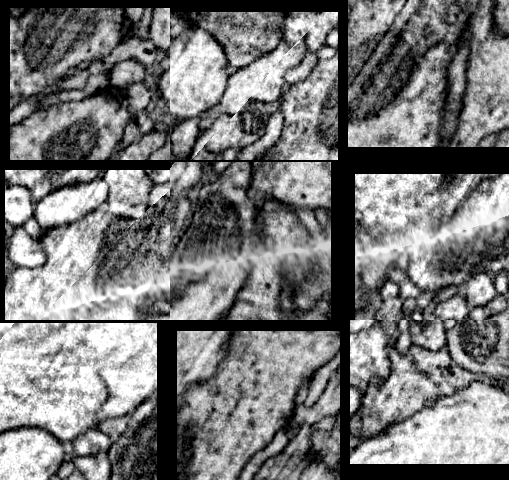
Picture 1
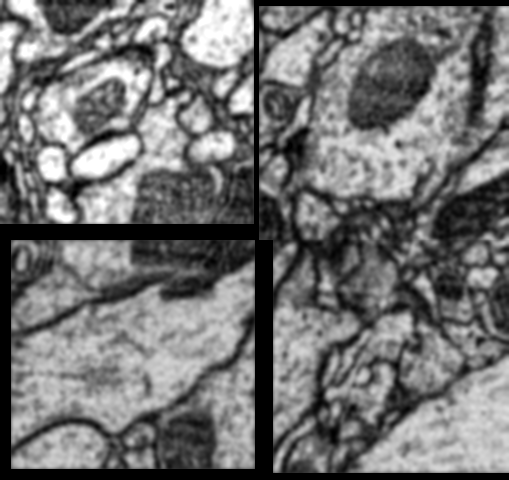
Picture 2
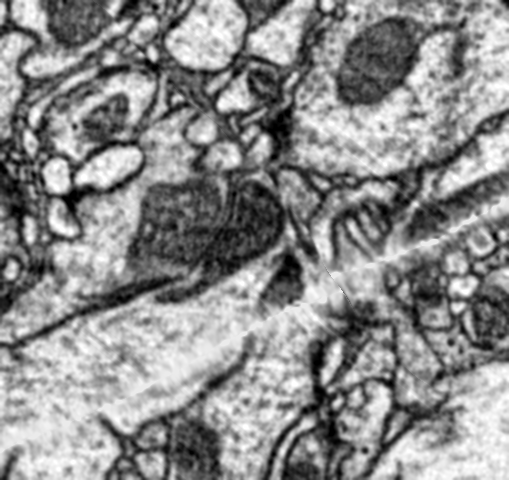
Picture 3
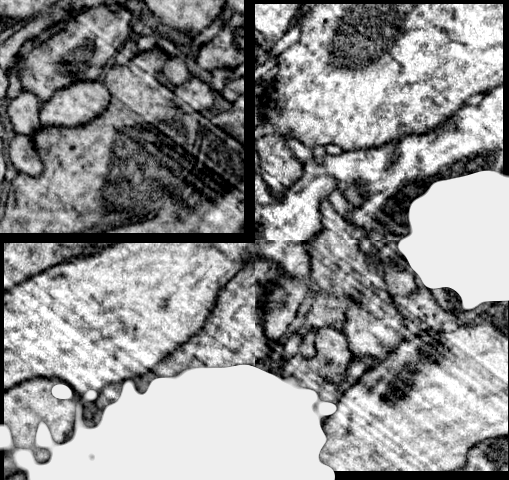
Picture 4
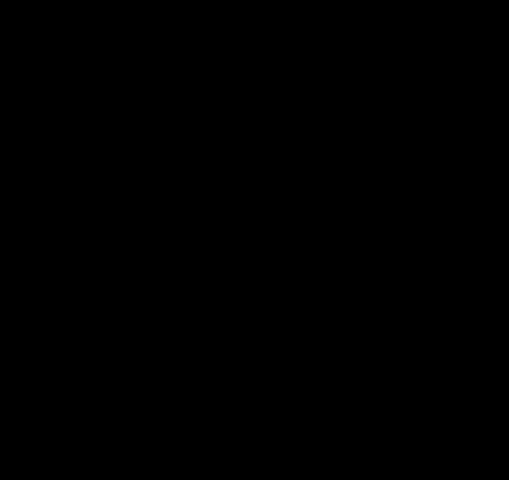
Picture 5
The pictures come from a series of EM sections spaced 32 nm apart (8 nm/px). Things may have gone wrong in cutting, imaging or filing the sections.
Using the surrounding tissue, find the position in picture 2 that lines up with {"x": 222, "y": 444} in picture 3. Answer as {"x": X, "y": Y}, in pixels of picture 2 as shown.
{"x": 213, "y": 442}

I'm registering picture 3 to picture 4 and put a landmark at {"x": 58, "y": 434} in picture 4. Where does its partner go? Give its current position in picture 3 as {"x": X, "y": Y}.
{"x": 102, "y": 475}

